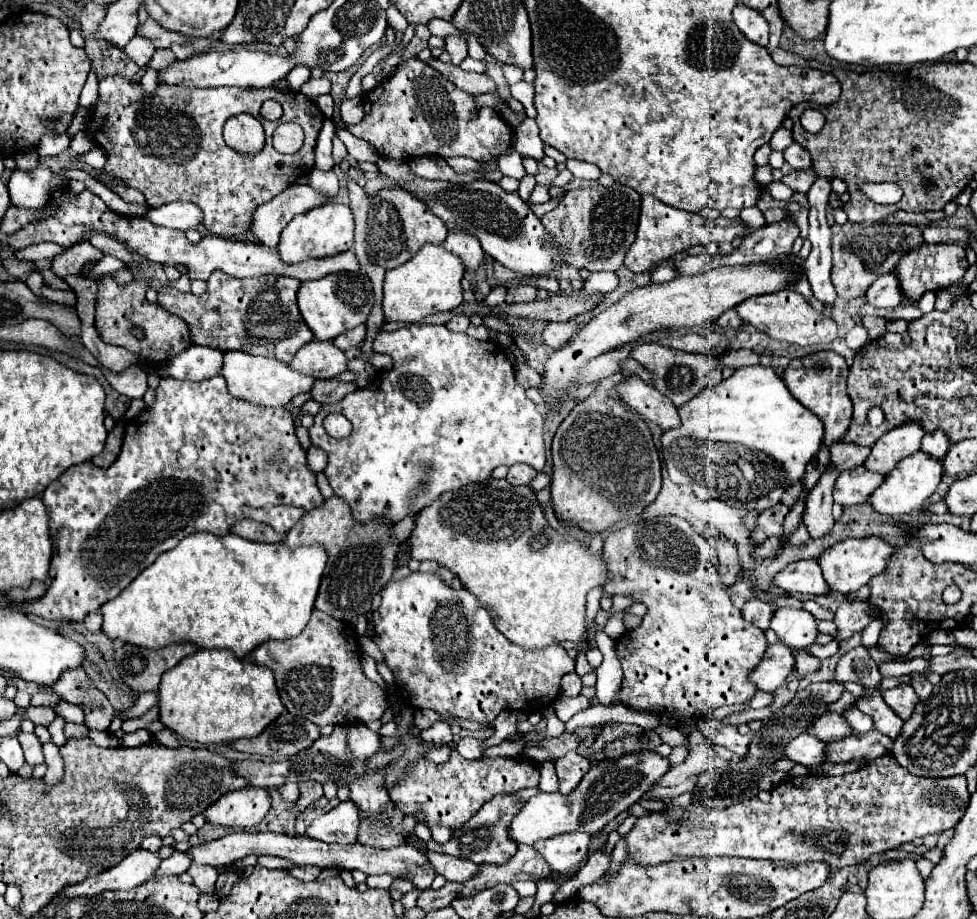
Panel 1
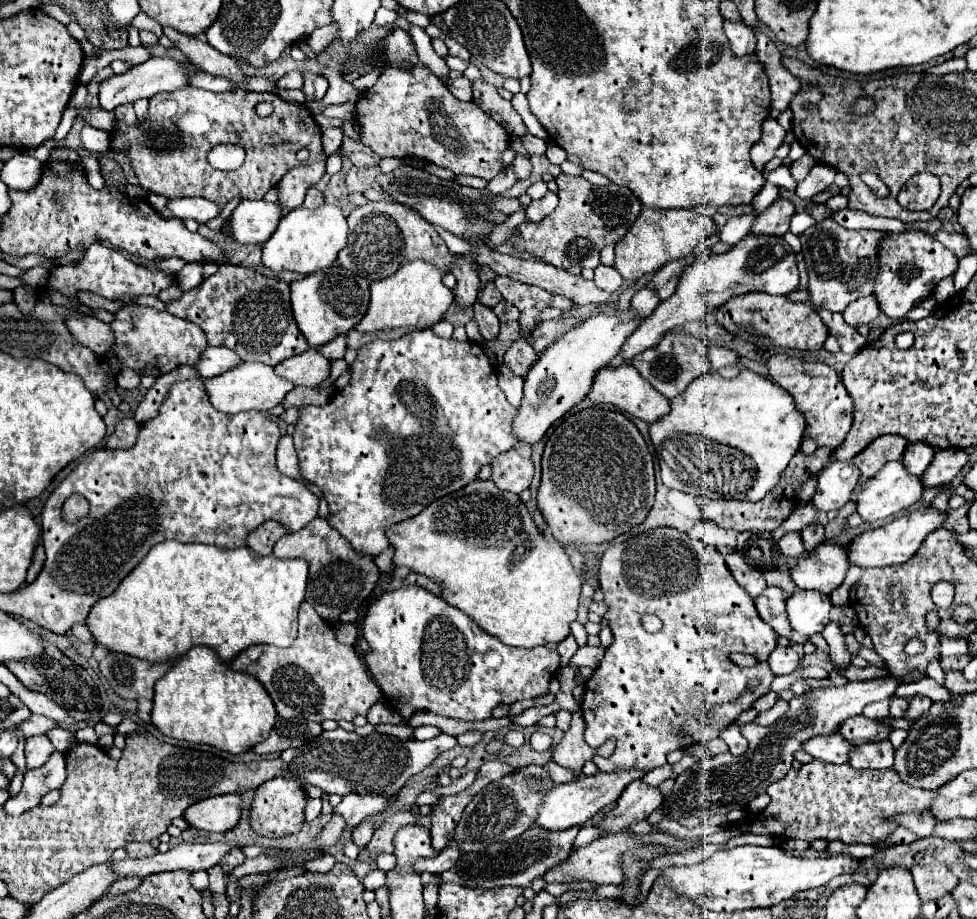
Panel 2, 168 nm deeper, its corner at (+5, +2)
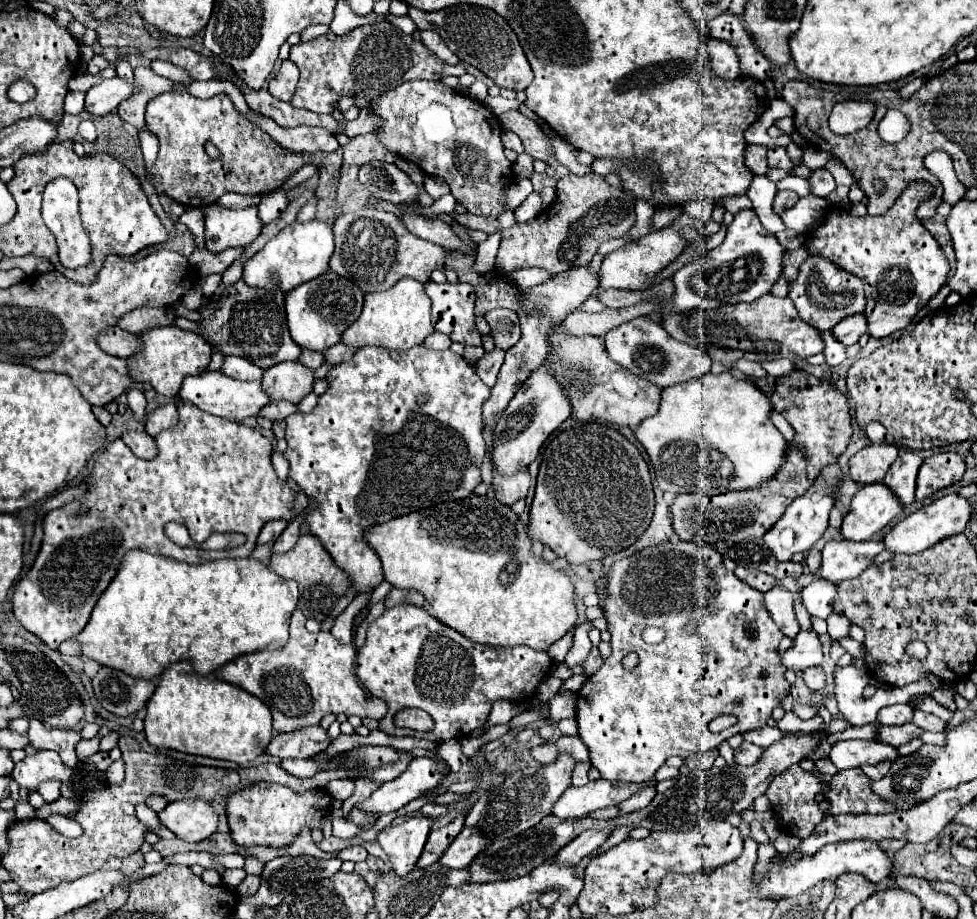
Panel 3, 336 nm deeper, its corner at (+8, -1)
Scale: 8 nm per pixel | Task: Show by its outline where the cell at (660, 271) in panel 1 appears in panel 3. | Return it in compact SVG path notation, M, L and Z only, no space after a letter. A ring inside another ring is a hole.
M644 316L634 318L626 324L620 324L618 328L612 328L604 338L606 338L606 350L614 362L630 370L632 374L642 376L644 380L650 380L658 388L666 388L680 382L690 382L710 372L712 360L708 354L704 354L702 350L690 344L682 344L674 340L672 336L668 336L668 332L664 332L660 324Z

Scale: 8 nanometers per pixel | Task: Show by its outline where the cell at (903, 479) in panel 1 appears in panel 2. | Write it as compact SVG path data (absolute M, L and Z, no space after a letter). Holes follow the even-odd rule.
M889 461L889 465L885 465L885 469L881 469L875 477L861 481L855 493L857 493L857 513L863 517L863 521L873 523L897 515L915 505L923 495L923 481L921 477L913 477L901 461Z

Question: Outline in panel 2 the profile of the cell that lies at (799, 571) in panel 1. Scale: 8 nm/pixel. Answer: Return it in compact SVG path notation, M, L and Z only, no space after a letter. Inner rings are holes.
M819 545L813 553L801 557L793 567L789 567L789 575L793 577L799 589L821 591L831 595L843 579L847 571L847 555L839 545Z

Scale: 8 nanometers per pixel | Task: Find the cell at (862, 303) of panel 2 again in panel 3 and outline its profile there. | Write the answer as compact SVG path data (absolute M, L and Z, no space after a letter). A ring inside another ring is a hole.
M862 314L850 316L850 318L842 320L840 324L836 324L836 326L832 328L834 338L836 338L838 342L842 342L846 348L852 346L852 344L856 344L858 338L860 338L862 334L866 334L866 332L868 332L868 324L866 324L866 320L864 320Z

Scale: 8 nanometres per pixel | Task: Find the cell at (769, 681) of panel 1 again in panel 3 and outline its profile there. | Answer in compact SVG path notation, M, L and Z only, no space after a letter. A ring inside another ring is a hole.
M802 630L792 640L792 646L782 654L782 664L788 670L804 670L810 666L820 666L824 662L822 642L814 630Z

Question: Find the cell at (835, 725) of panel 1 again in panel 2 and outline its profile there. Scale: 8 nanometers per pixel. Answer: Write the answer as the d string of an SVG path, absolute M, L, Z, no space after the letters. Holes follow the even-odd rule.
M857 715L857 717L851 717L849 721L843 721L841 729L837 729L837 733L853 745L883 741L883 739L887 739L889 731L891 731L891 727L885 727L879 721L871 721L863 715Z

